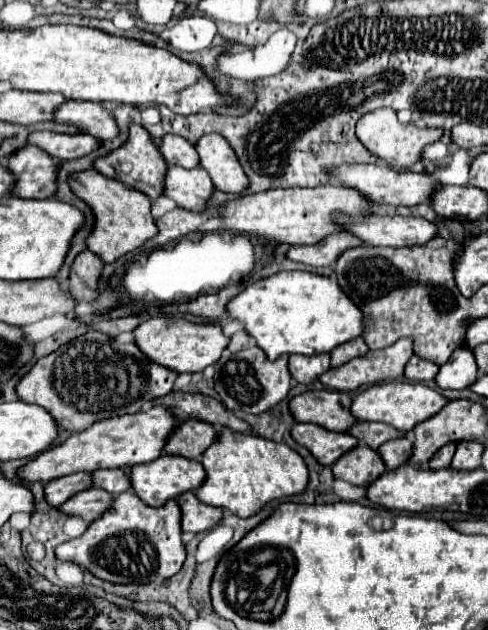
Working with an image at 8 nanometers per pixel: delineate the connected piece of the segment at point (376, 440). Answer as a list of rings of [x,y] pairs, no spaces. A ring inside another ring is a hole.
[[[359,421],[357,425],[353,425],[349,429],[351,435],[355,435],[361,443],[369,445],[371,449],[379,449],[385,441],[397,439],[397,437],[405,437],[405,433],[393,429],[391,425],[385,423],[367,423],[367,421]]]

